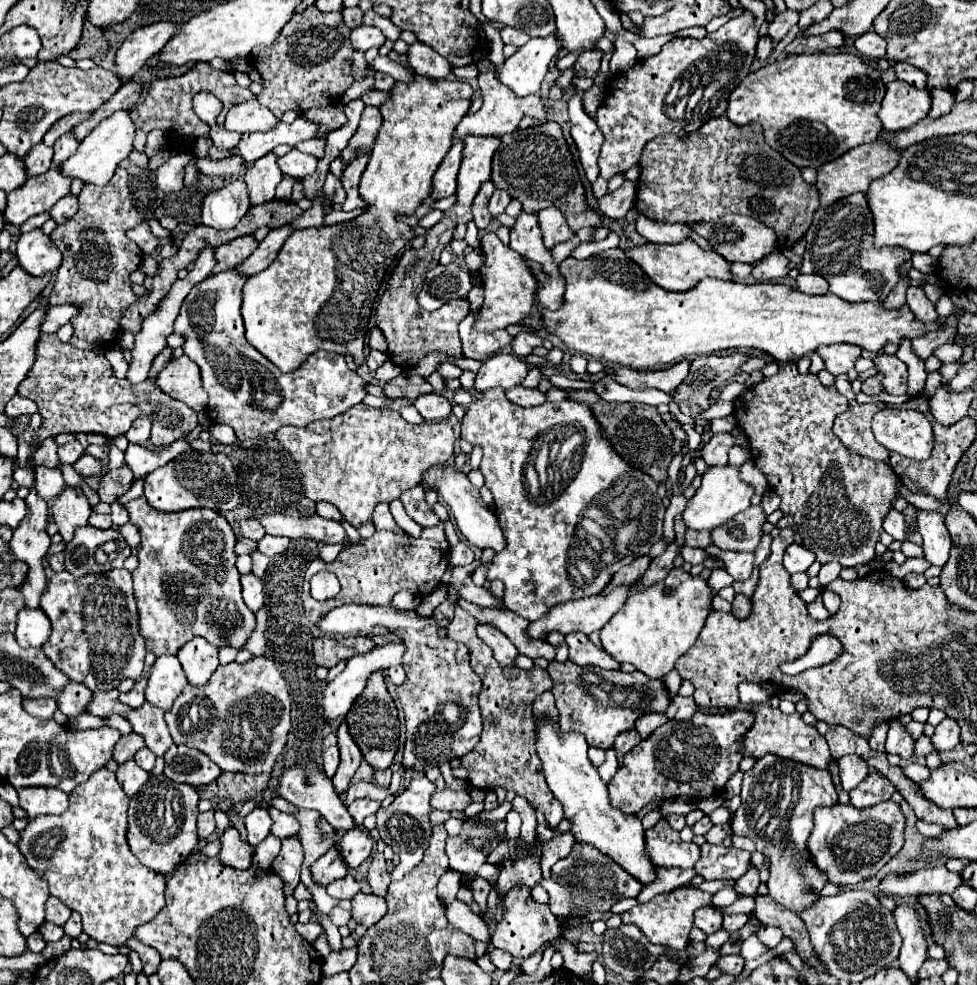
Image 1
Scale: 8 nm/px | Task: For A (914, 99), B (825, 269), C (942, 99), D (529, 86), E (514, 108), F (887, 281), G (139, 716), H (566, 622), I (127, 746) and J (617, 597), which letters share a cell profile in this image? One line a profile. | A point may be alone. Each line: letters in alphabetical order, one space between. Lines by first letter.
A
B F
C
D
E
G
H J
I

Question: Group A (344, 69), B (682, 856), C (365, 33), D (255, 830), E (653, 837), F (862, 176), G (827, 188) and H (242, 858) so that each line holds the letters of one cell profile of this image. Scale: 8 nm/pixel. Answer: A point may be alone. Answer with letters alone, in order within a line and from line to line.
A
B E
C
D
F G
H

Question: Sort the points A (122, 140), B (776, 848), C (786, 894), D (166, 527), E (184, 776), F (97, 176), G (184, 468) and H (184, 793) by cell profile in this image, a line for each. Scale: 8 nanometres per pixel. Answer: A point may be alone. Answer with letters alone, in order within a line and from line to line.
A F
B C
D
E
G
H

